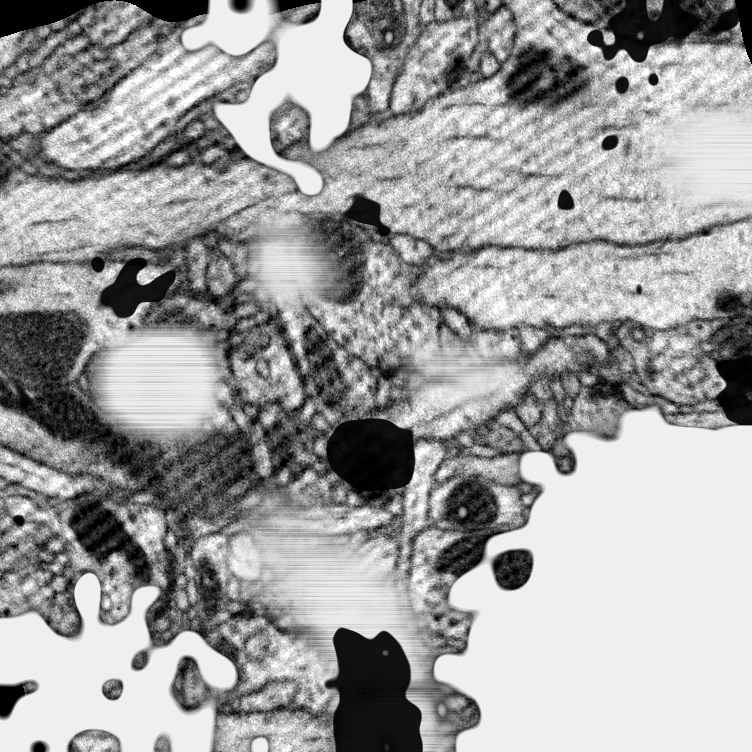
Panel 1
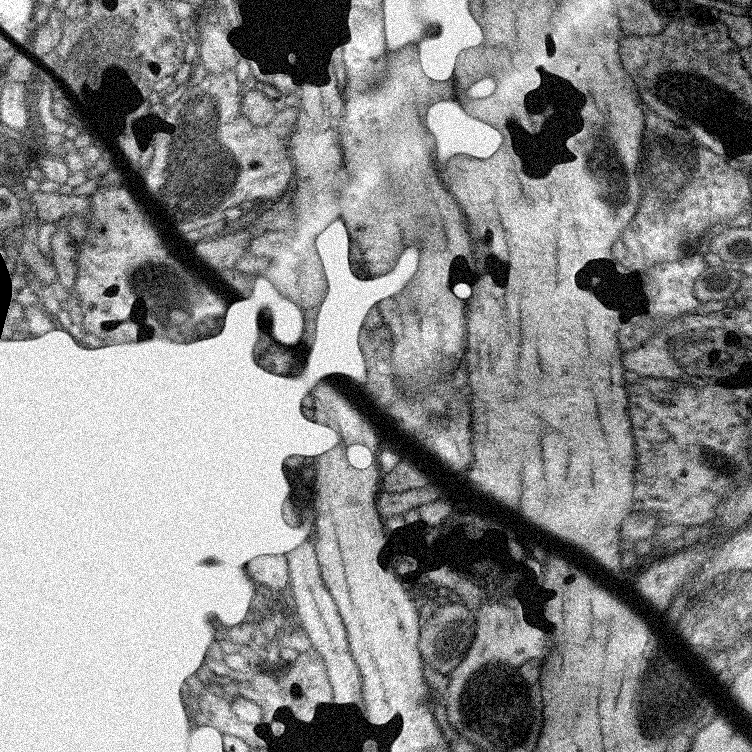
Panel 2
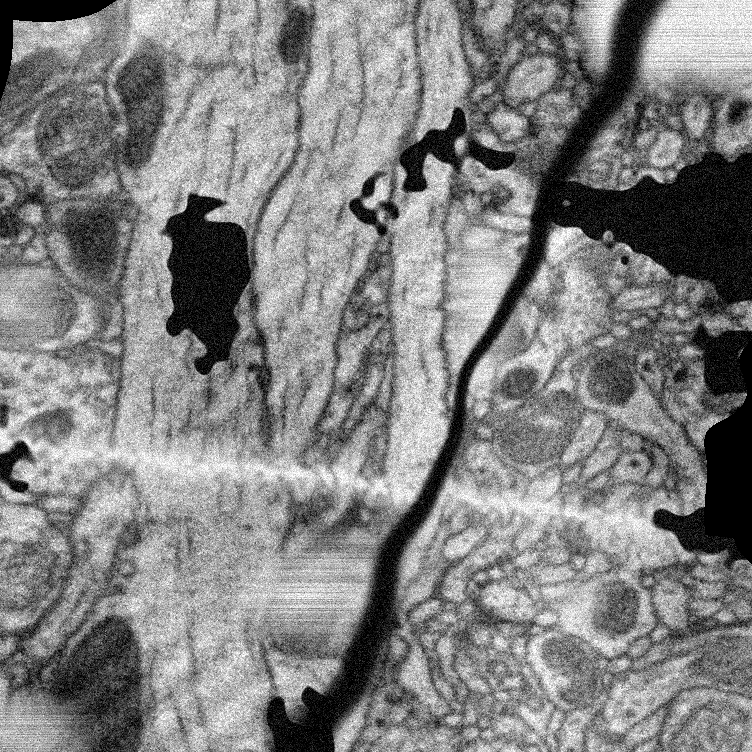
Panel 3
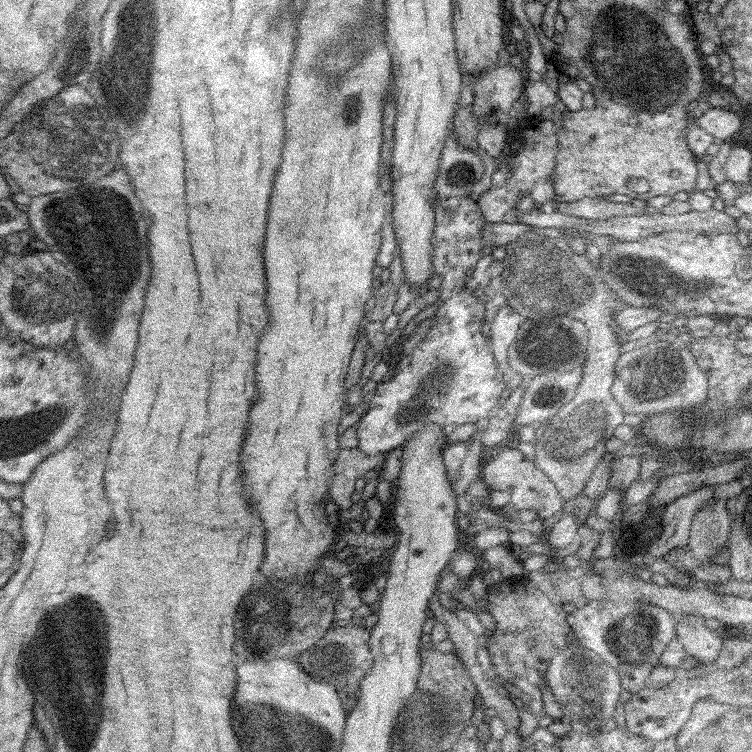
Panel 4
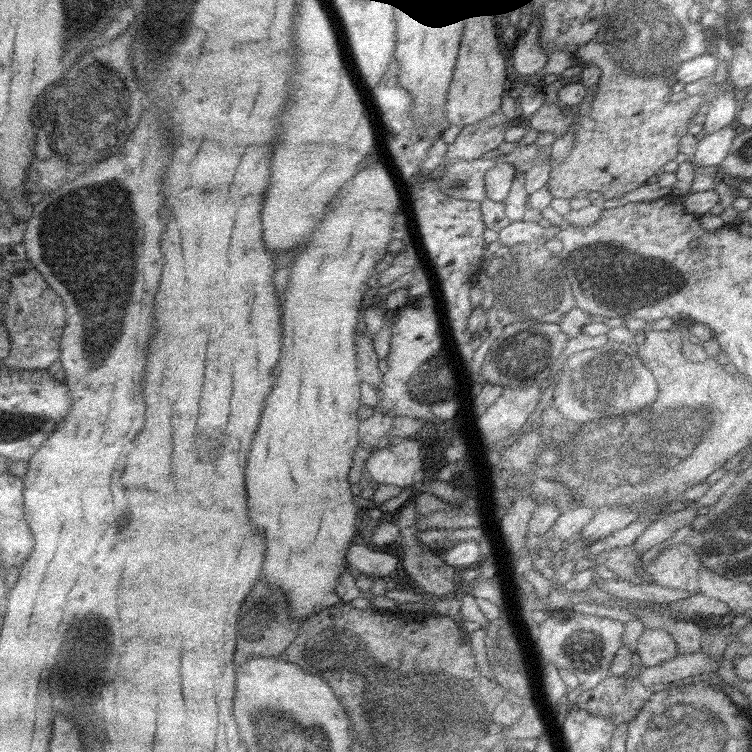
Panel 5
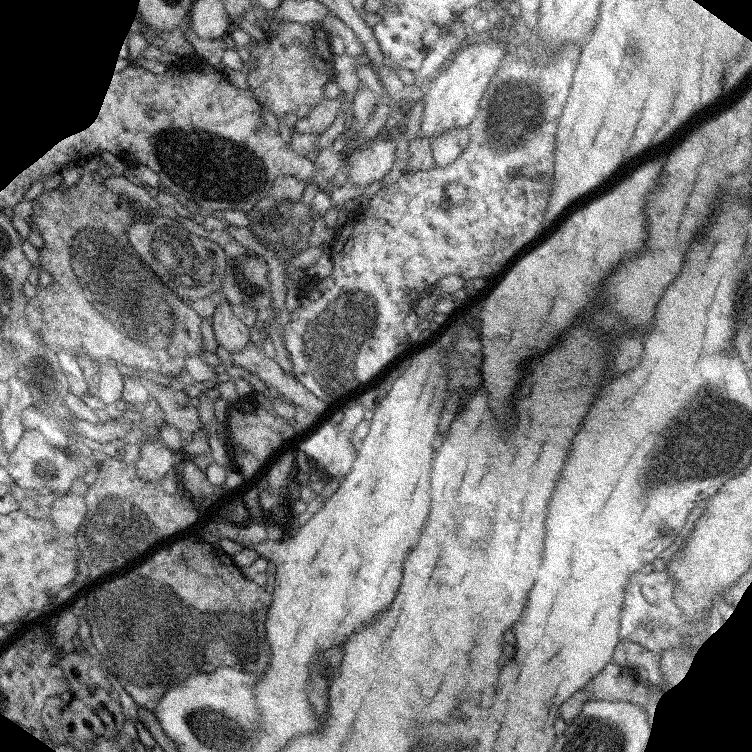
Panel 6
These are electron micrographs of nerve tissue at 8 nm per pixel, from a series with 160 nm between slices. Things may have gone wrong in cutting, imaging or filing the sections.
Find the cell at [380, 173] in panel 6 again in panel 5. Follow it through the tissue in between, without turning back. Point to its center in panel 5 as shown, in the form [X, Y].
[499, 179]

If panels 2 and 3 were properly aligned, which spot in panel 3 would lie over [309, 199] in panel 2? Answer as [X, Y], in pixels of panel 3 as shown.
[432, 197]

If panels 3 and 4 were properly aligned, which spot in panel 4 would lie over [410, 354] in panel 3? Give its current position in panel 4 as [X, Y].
[414, 368]

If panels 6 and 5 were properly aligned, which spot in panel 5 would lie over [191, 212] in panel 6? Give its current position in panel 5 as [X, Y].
[604, 328]

